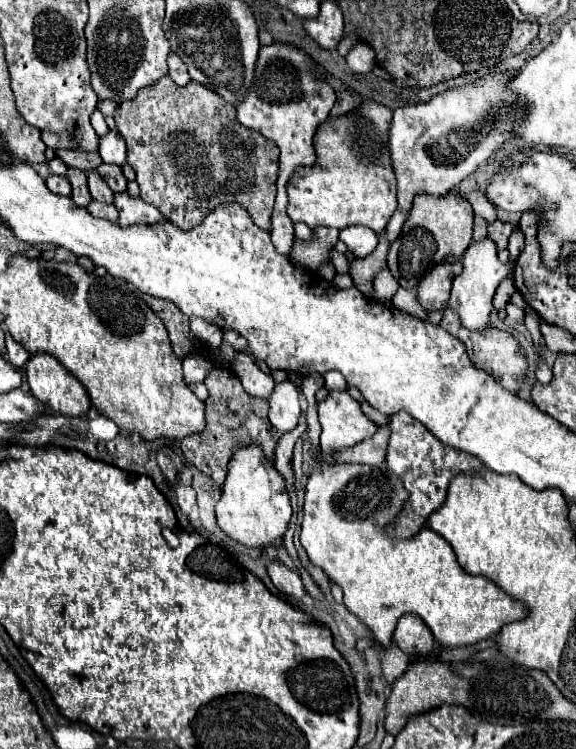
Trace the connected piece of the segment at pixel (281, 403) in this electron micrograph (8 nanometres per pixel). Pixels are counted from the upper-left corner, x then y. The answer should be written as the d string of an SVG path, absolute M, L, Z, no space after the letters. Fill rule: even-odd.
M290 380L274 386L272 394L268 396L268 406L270 406L268 420L280 434L296 428L302 410L300 410L298 388Z

